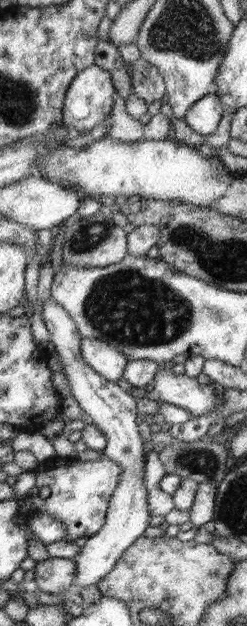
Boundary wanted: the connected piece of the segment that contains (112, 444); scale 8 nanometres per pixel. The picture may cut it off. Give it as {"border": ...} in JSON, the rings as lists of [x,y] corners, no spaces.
{"border":[[[46,298],[42,305],[41,315],[50,332],[52,353],[57,353],[64,365],[63,374],[69,382],[72,395],[82,410],[89,416],[92,426],[96,426],[104,437],[107,446],[104,455],[122,469],[121,480],[112,498],[109,500],[108,515],[105,526],[95,535],[87,539],[84,548],[74,558],[78,565],[78,580],[72,595],[80,601],[80,591],[86,586],[97,586],[121,559],[124,551],[140,539],[150,527],[151,516],[148,504],[148,489],[145,483],[146,454],[145,440],[138,429],[138,408],[136,398],[125,392],[117,382],[105,380],[95,370],[92,370],[82,358],[82,336],[77,324],[69,312],[57,300]]]}

